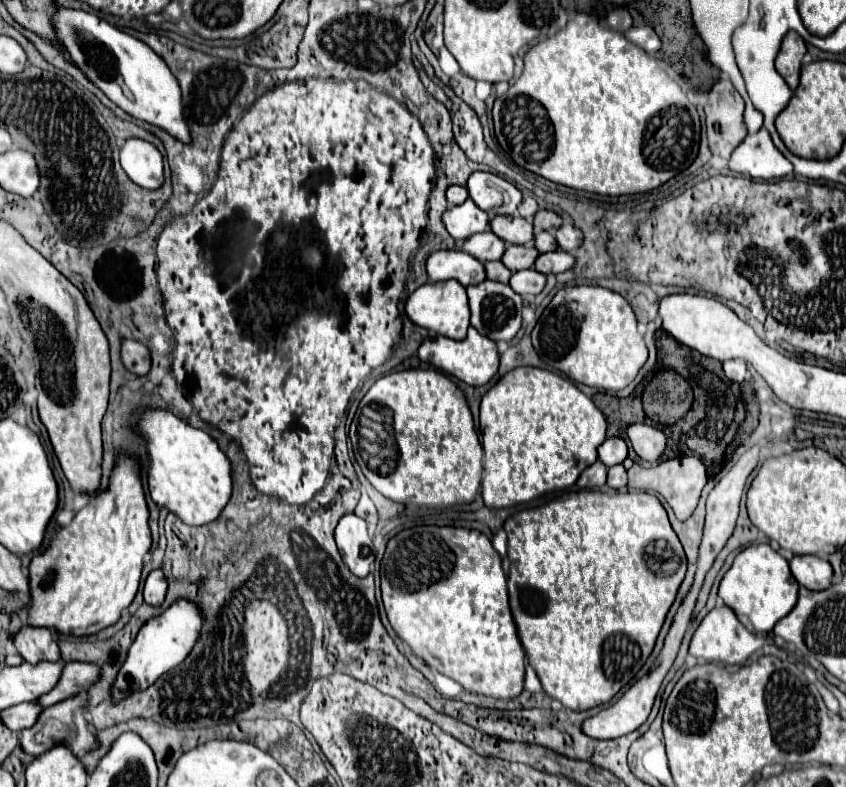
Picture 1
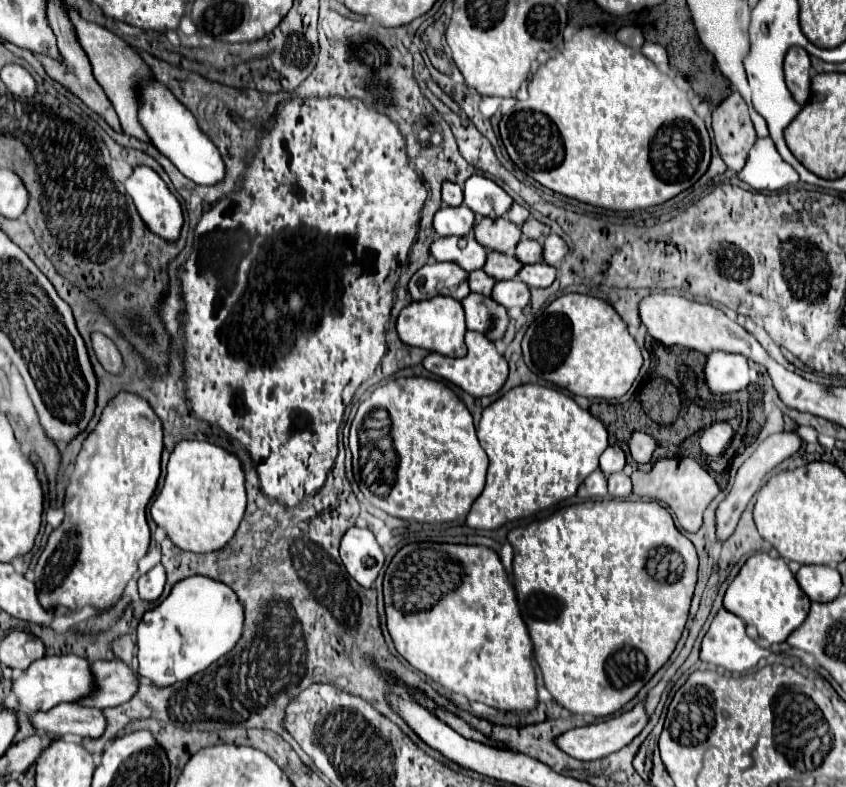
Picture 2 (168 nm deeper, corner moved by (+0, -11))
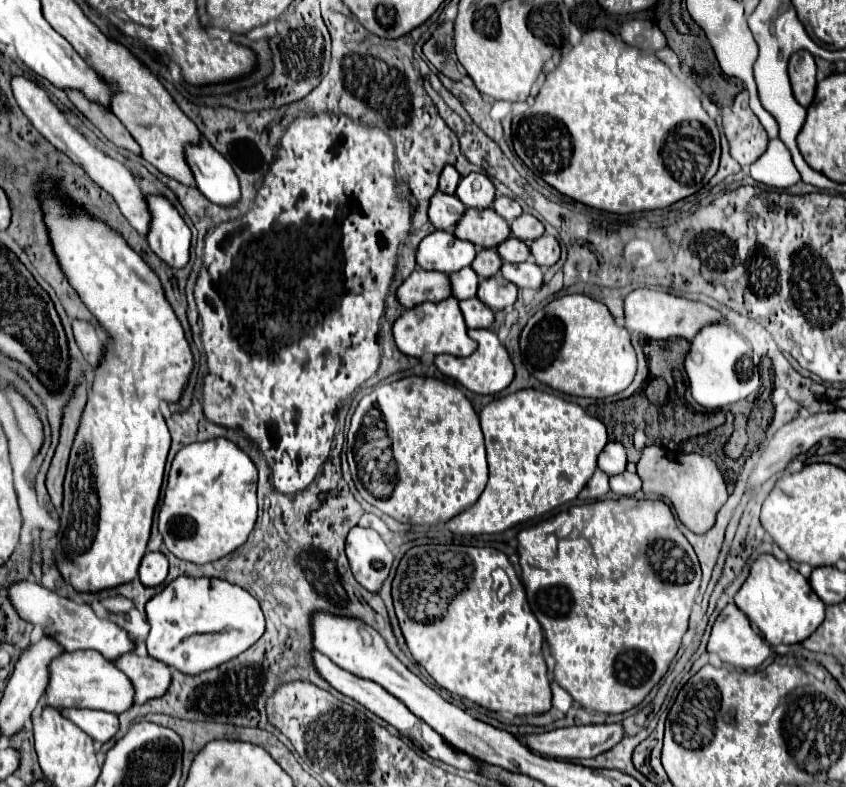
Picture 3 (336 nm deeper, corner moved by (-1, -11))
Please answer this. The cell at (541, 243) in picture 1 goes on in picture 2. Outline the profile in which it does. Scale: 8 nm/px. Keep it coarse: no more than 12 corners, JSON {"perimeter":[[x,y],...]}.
{"perimeter":[[523,238],[517,244],[515,256],[523,264],[543,260],[543,246]]}

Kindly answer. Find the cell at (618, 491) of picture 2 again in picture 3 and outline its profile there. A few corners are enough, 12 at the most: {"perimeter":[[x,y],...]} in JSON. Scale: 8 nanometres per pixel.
{"perimeter":[[638,474],[610,476],[610,490],[632,496],[642,486]]}

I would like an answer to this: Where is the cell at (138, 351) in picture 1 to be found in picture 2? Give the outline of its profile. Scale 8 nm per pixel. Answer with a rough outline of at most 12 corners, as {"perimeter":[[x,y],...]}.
{"perimeter":[[93,332],[93,350],[103,368],[121,374],[123,356],[115,342]]}

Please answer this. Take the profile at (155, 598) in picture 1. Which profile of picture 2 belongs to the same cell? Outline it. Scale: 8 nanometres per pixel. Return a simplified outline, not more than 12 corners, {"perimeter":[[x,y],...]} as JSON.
{"perimeter":[[157,564],[139,578],[141,600],[155,602],[165,586],[165,570]]}

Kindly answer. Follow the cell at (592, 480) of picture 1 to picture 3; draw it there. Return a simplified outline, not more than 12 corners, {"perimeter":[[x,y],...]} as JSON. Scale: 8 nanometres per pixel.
{"perimeter":[[596,470],[578,498],[604,498],[610,492],[608,476]]}

